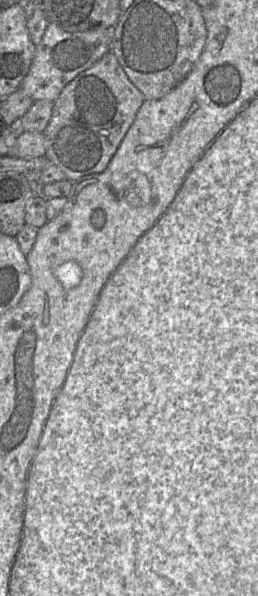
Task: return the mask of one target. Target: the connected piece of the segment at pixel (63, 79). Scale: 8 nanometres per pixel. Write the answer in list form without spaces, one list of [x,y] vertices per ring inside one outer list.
[[[49,22],[41,42],[36,46],[29,71],[22,80],[20,89],[34,101],[54,102],[69,82],[111,51],[111,30],[67,32]]]

